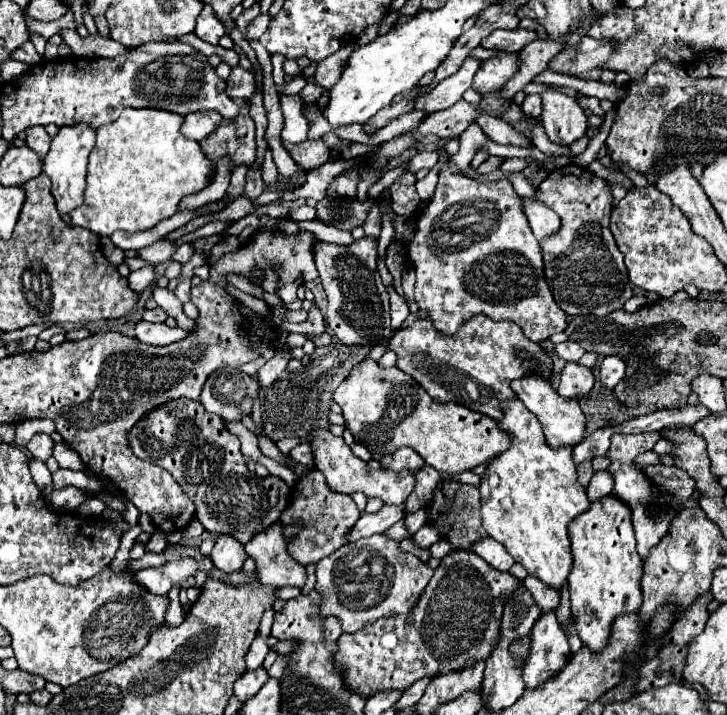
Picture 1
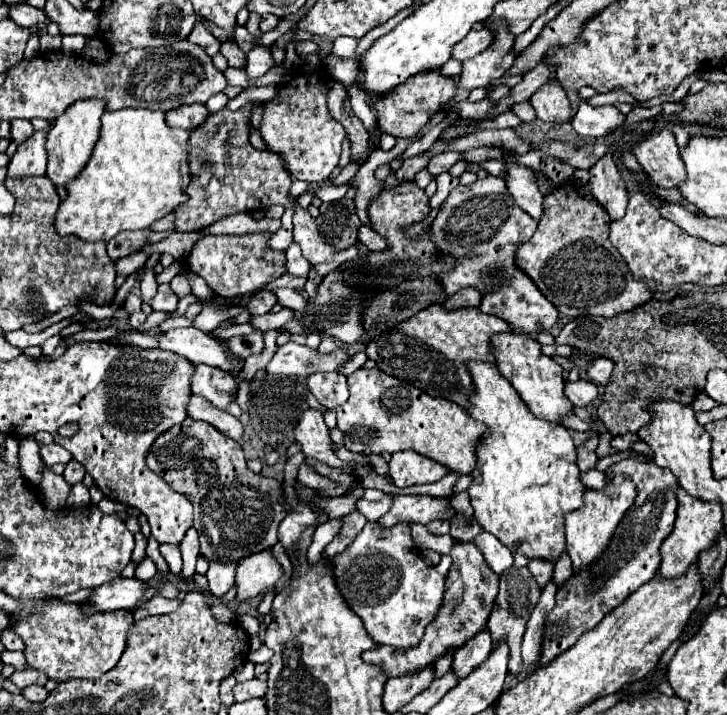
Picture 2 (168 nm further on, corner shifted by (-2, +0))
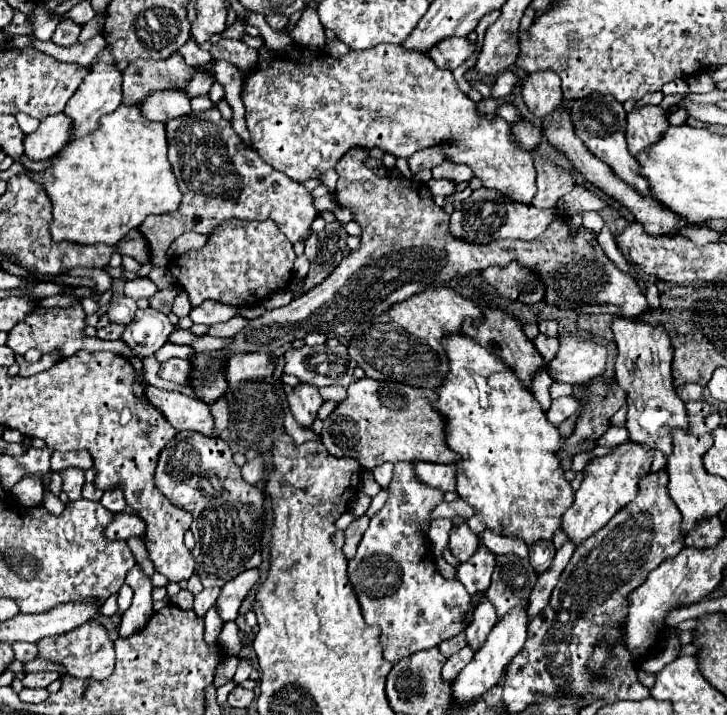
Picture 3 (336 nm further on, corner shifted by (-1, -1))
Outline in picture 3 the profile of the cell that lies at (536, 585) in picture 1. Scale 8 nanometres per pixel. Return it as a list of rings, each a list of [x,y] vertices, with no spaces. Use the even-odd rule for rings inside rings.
[[[539,541],[529,547],[529,561],[537,573],[547,571],[553,555],[555,555],[555,547],[551,541]]]

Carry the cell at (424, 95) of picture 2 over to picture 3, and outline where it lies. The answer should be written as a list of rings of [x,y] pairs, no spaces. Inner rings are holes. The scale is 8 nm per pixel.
[[[375,45],[375,47],[363,49],[363,51],[349,51],[343,57],[329,57],[329,55],[325,55],[319,49],[315,51],[315,49],[307,49],[307,47],[293,47],[293,51],[277,51],[275,55],[279,57],[279,61],[275,61],[275,65],[257,65],[251,71],[251,77],[247,77],[247,89],[243,89],[245,121],[247,121],[247,127],[249,127],[249,133],[251,133],[253,149],[259,153],[259,157],[263,157],[263,161],[271,163],[281,173],[289,175],[293,181],[305,183],[307,179],[321,177],[327,169],[335,167],[337,161],[343,157],[343,153],[347,153],[353,145],[363,145],[363,147],[369,147],[369,149],[379,147],[381,151],[393,153],[395,157],[411,157],[419,149],[425,149],[429,145],[437,145],[441,141],[447,141],[447,143],[451,143],[451,147],[447,149],[447,159],[449,161],[467,163],[473,169],[475,177],[479,177],[485,187],[497,189],[497,191],[501,191],[503,195],[507,195],[509,199],[513,199],[517,203],[531,205],[531,199],[537,193],[533,155],[517,145],[517,141],[511,135],[511,125],[507,121],[503,121],[501,117],[483,117],[483,115],[477,115],[477,111],[475,111],[477,105],[465,93],[461,93],[461,89],[459,89],[453,73],[447,71],[447,69],[439,69],[433,63],[431,57],[423,57],[421,53],[411,53],[411,51],[403,49],[401,45]]]

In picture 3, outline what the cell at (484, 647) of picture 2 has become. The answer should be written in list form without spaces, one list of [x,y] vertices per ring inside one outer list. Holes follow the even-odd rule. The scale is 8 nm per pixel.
[[[483,601],[477,605],[477,609],[473,611],[473,619],[469,623],[469,627],[465,629],[465,635],[467,635],[467,643],[473,651],[477,651],[487,635],[491,633],[491,629],[495,627],[497,623],[497,617],[495,617],[495,607],[489,603],[489,601]]]

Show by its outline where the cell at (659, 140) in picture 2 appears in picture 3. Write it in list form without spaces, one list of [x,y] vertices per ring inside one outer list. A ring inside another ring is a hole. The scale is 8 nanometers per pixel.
[[[641,107],[633,109],[627,115],[627,143],[633,157],[655,145],[665,129],[669,127],[669,121],[665,117],[665,111],[661,107]]]

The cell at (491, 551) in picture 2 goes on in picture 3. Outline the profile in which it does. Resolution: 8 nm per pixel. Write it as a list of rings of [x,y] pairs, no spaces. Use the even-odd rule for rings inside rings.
[[[481,545],[469,561],[457,567],[457,579],[467,587],[469,593],[487,589],[491,583],[491,573],[495,569],[495,559],[497,555]]]

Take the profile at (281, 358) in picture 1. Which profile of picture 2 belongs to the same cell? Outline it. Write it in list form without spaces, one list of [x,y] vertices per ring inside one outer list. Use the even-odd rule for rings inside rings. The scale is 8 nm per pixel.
[[[288,342],[278,348],[272,362],[266,366],[270,374],[294,374],[294,376],[310,376],[316,372],[338,372],[342,364],[350,360],[348,352],[338,348],[332,354],[320,354],[318,350],[310,350],[308,346],[300,346],[296,342]]]

